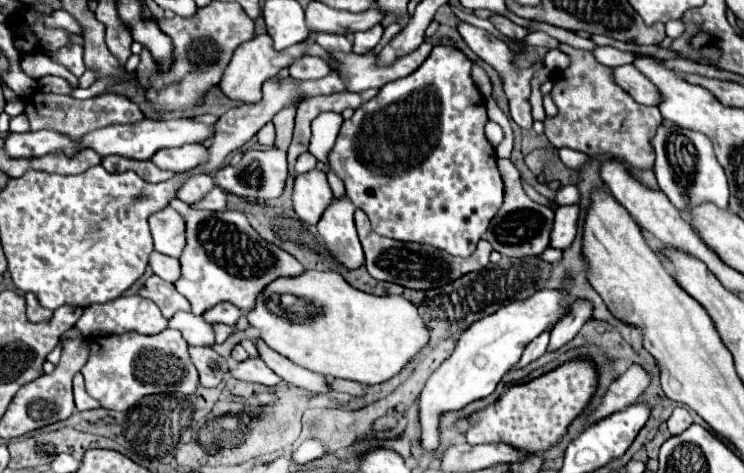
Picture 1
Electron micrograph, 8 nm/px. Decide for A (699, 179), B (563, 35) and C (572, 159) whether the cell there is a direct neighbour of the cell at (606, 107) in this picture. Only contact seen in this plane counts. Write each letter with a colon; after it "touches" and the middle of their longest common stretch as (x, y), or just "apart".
A: touches (652, 146)
B: touches (576, 47)
C: touches (574, 149)

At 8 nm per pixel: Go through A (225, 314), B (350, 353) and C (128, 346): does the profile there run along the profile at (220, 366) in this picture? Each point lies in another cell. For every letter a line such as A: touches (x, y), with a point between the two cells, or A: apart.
A: apart
B: apart
C: touches (194, 365)

